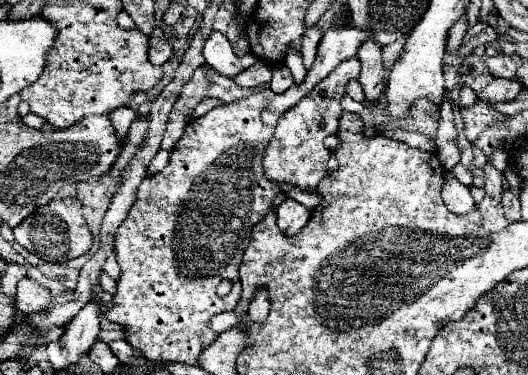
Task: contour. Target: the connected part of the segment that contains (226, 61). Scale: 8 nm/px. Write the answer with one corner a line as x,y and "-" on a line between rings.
211,31
211,35
205,41
203,55
207,65
211,65
219,75
225,77
235,77
239,71
257,63
257,57
253,57
253,53
247,53
243,59
235,57
229,39
219,31

